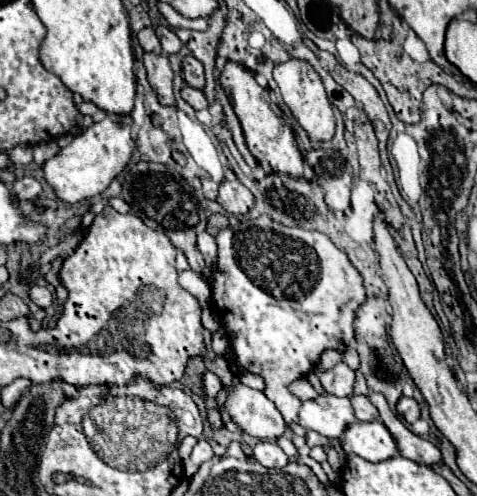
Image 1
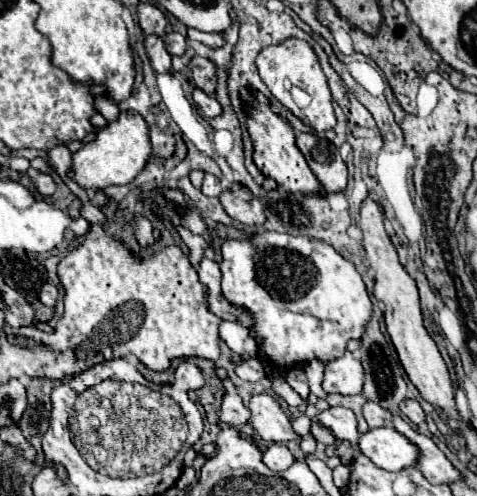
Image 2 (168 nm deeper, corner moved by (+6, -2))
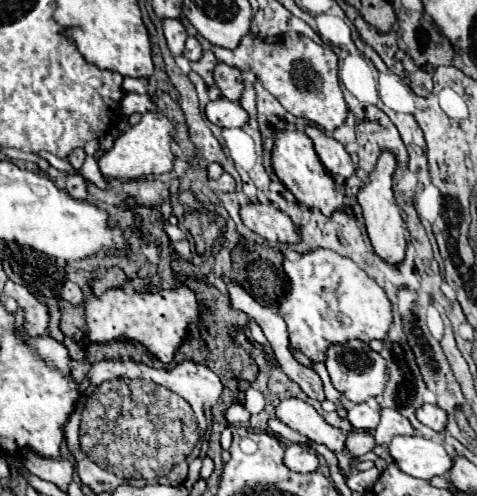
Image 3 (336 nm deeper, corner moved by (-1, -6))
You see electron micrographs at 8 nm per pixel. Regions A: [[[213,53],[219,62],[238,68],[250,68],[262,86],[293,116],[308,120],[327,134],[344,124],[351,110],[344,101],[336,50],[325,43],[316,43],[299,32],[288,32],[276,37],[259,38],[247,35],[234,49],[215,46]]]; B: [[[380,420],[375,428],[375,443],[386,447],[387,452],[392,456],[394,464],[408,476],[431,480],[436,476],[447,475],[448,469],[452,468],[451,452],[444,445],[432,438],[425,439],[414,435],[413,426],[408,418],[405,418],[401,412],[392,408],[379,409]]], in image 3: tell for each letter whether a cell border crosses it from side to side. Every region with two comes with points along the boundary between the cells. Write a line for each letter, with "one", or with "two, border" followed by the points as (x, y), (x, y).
A: one
B: two, border (413, 435), (395, 435), (387, 443), (386, 447)

